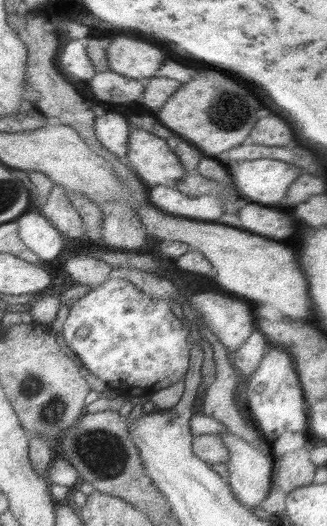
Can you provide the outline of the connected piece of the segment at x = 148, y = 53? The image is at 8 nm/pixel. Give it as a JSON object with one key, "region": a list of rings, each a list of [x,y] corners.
{"region":[[[125,35],[113,37],[107,51],[109,71],[127,79],[149,79],[163,65],[165,53],[151,43],[137,41]]]}

